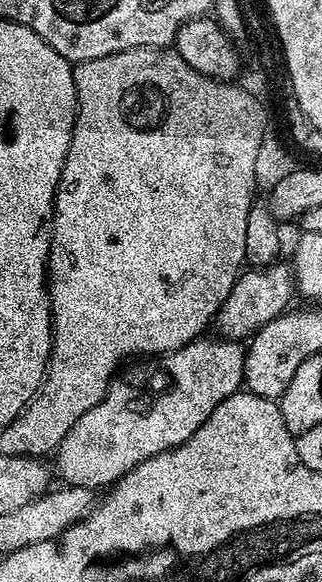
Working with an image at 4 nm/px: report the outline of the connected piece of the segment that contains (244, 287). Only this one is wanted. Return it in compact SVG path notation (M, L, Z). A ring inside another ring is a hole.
M287 264L249 268L241 272L234 287L230 287L230 295L226 295L222 307L216 312L214 329L220 332L217 334L221 338L237 343L251 339L259 329L266 327L266 323L279 317L291 306L288 304L291 303L292 297L294 298L294 282L291 268Z

